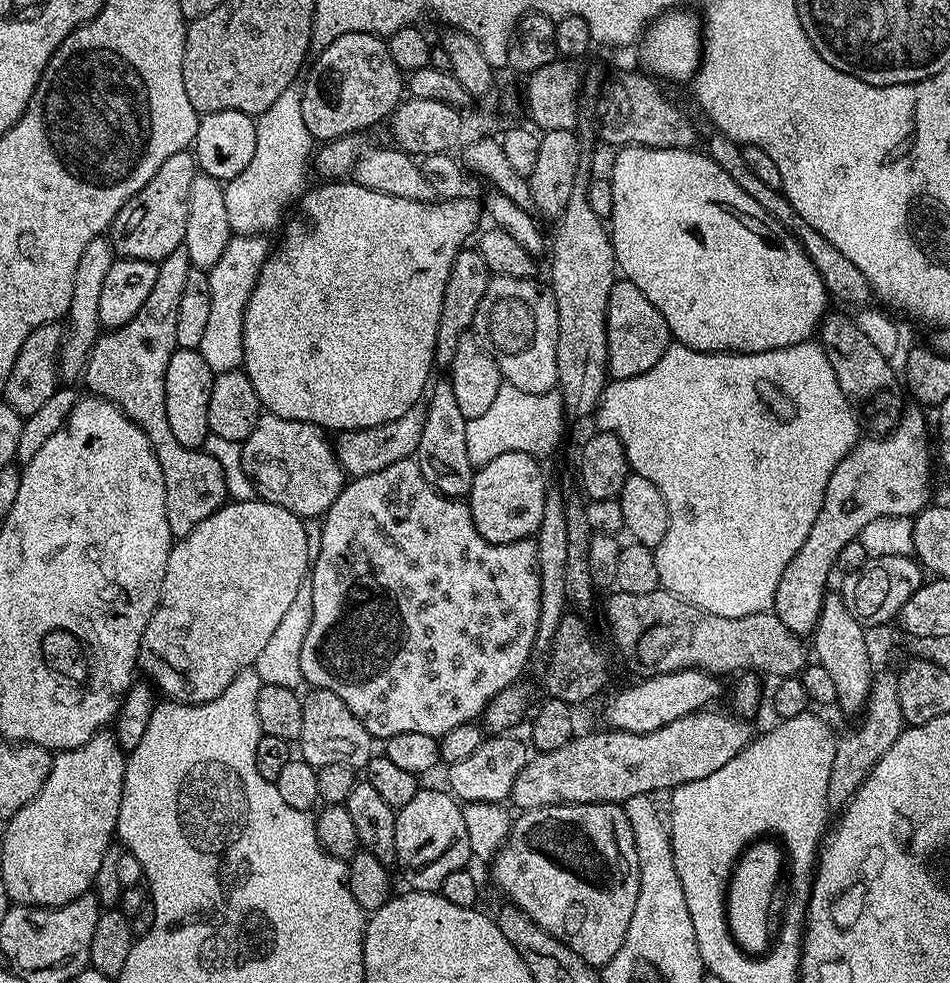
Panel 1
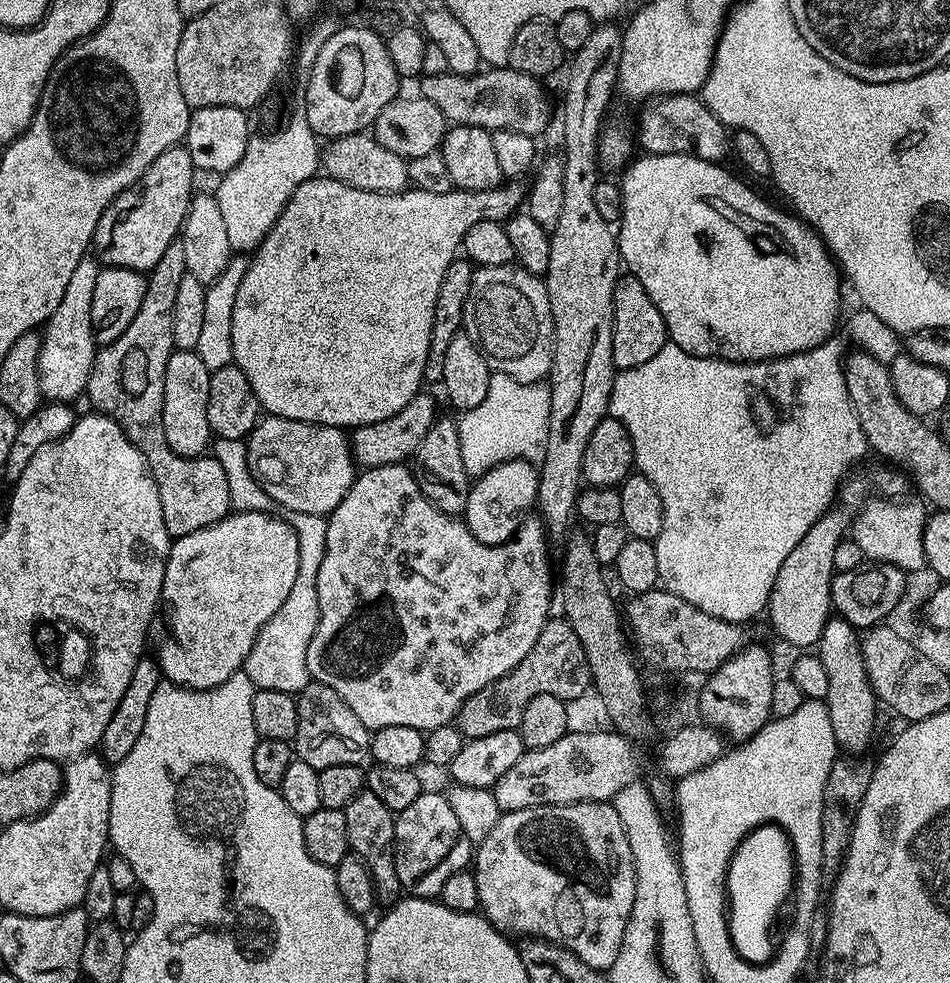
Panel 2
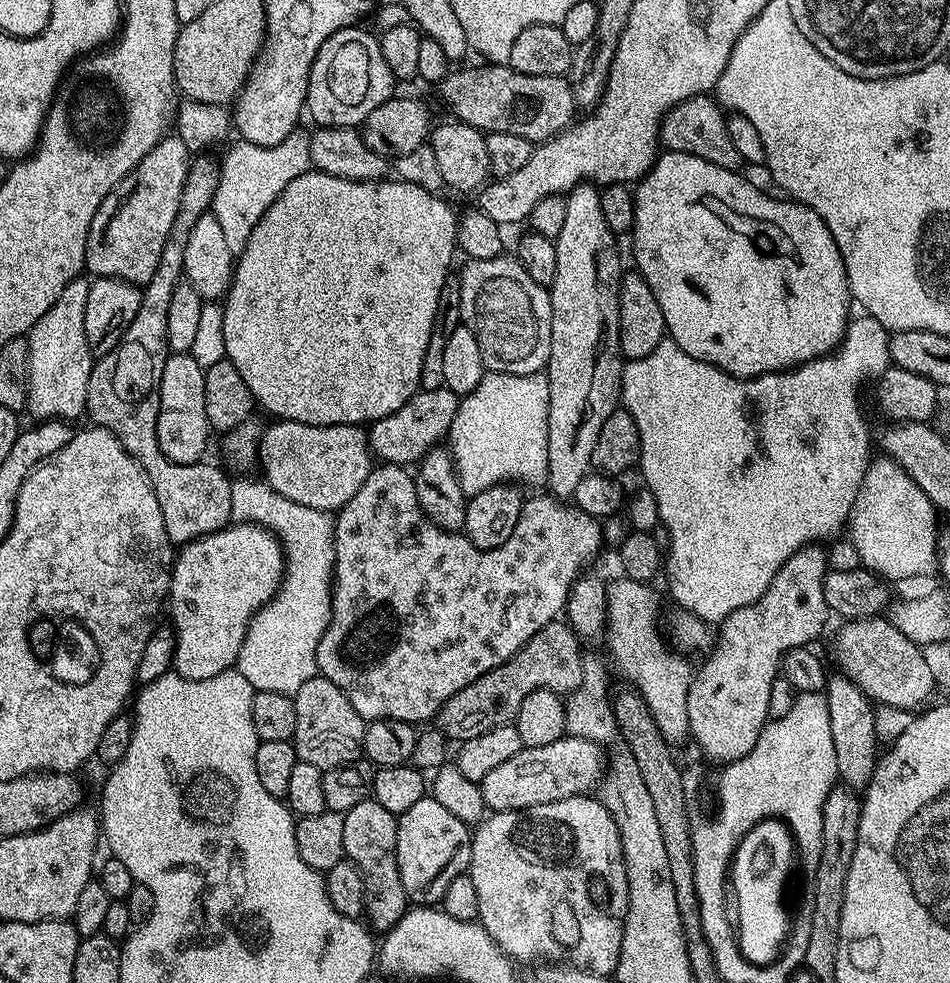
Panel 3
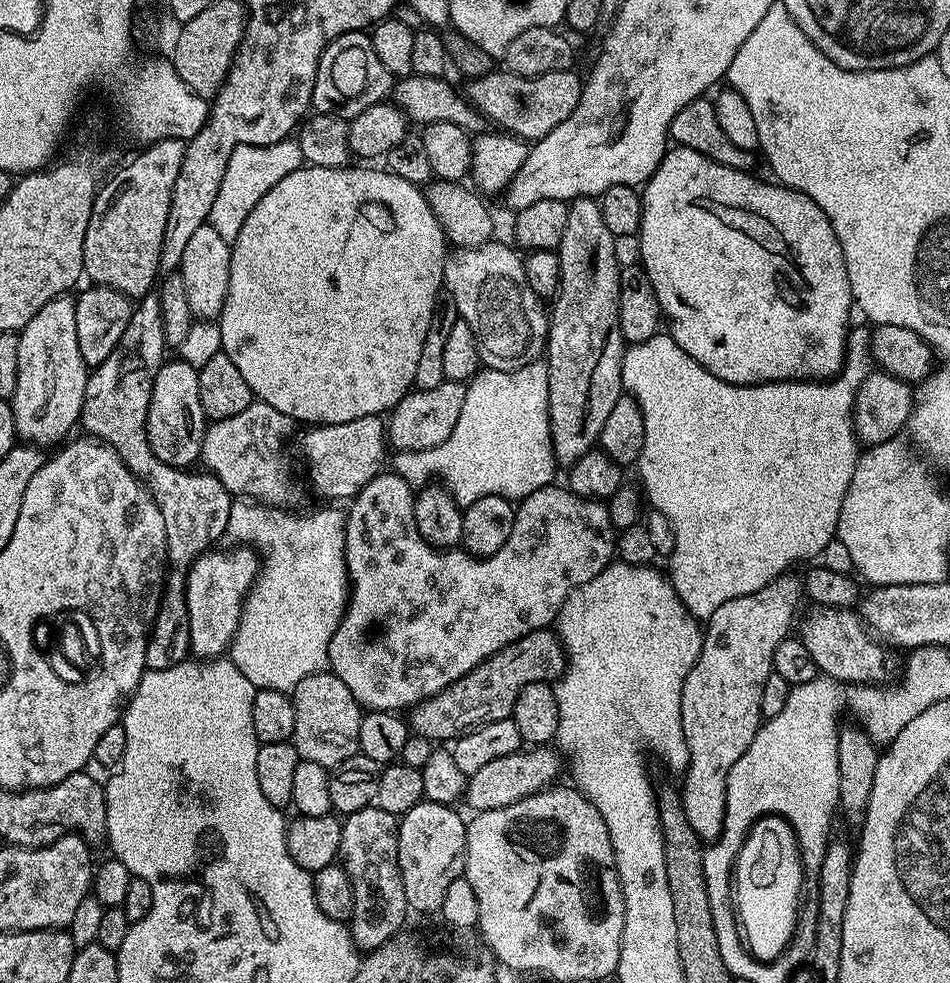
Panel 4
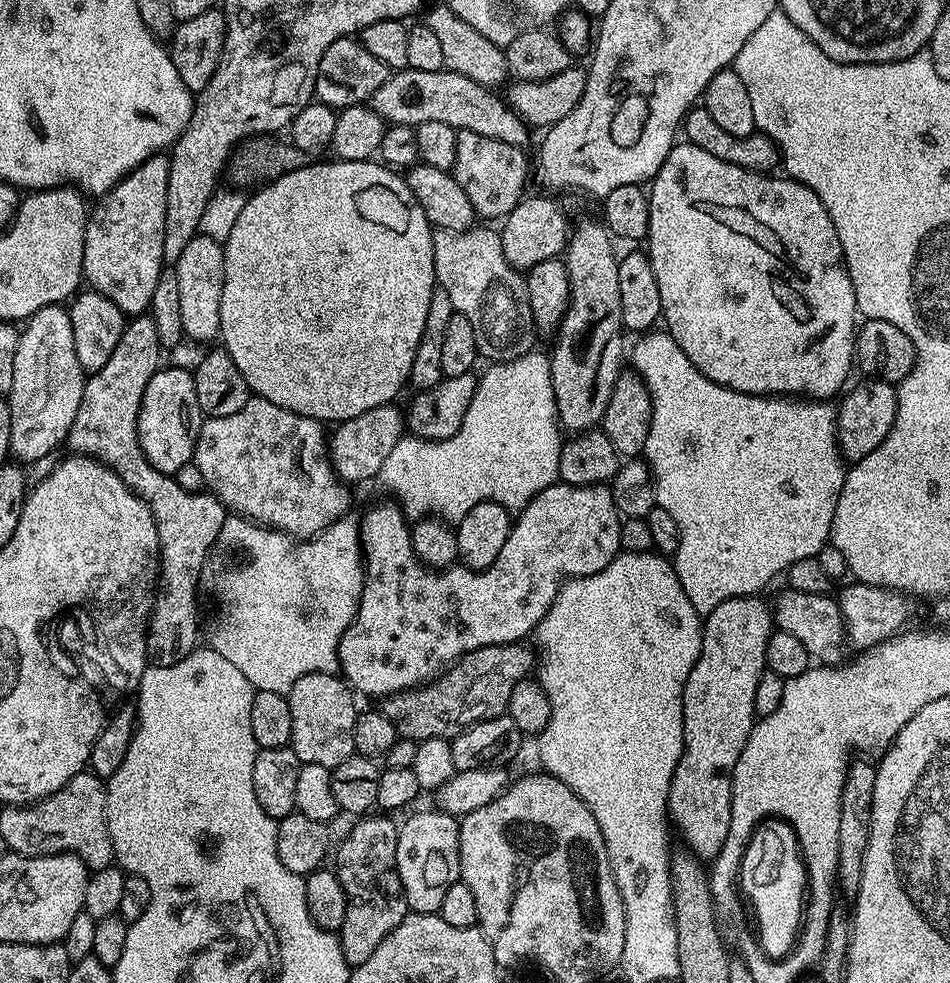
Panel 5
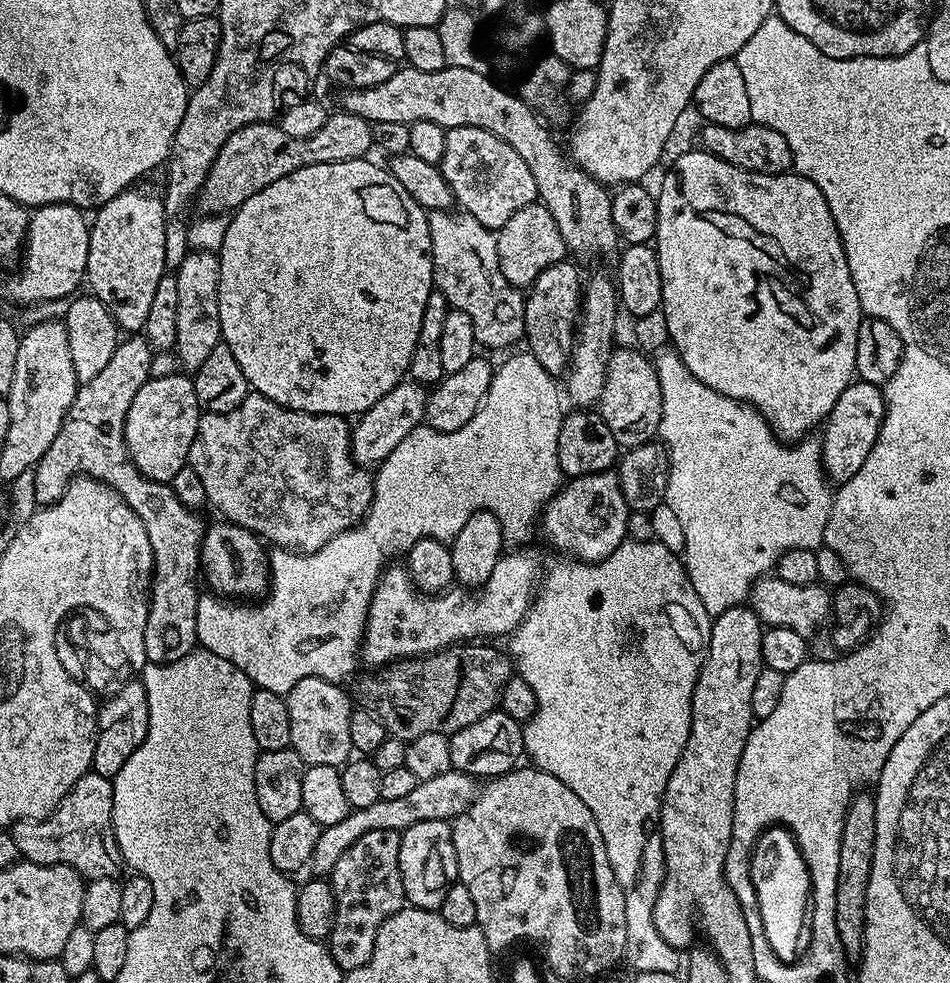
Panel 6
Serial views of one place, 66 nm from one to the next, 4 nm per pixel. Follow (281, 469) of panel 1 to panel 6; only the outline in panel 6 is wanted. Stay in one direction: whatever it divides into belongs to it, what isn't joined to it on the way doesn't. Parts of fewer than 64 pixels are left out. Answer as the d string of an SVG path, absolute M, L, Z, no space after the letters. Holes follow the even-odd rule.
M405 379L390 394L378 398L370 410L361 412L358 419L351 425L352 429L352 456L361 466L378 466L410 434L410 430L424 424L424 411L428 401L428 392L425 385L416 383L415 380Z

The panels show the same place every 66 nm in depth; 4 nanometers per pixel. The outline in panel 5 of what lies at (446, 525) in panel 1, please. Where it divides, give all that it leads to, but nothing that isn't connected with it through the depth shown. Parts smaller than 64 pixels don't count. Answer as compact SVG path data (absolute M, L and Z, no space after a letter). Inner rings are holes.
M557 482L550 486L546 486L546 490L539 492L526 507L519 509L518 515L515 517L512 529L510 530L510 534L506 538L506 542L502 545L502 551L498 553L498 558L494 558L494 562L491 566L489 568L483 568L480 572L475 572L473 568L465 568L463 566L449 566L443 570L437 570L422 563L412 549L412 530L406 523L406 517L403 511L401 511L395 503L392 504L374 505L373 508L365 514L364 520L361 519L359 521L360 550L364 561L362 598L360 599L360 605L356 611L354 622L350 622L346 634L342 634L342 642L338 646L340 672L342 673L343 679L347 681L361 697L364 695L383 698L385 696L392 696L396 692L404 692L407 688L419 688L421 684L427 684L435 680L436 677L444 671L447 665L454 664L456 661L461 660L468 652L478 650L482 646L515 644L523 641L525 638L531 637L533 633L535 633L538 622L540 622L546 614L546 610L550 610L550 606L555 602L556 593L559 592L560 586L565 580L571 580L577 576L598 574L598 570L602 570L621 551L620 522L622 517L620 511L614 506L611 487L602 484L574 486L573 484Z

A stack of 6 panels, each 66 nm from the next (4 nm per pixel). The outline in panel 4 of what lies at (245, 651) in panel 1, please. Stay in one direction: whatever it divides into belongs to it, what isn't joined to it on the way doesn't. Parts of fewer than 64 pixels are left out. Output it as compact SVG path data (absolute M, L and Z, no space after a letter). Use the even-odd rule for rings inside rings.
M232 546L229 552L209 550L200 556L184 579L186 614L190 622L190 652L196 658L220 658L232 647L244 597L252 588L262 563L255 548Z

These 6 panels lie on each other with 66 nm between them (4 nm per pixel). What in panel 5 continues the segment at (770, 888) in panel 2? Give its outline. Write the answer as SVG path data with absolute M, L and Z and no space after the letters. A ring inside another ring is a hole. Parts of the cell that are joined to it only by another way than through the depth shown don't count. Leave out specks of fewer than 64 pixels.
M765 819L752 832L740 867L740 886L751 908L757 940L764 952L772 959L784 959L799 937L807 891L807 872L796 832L784 820Z

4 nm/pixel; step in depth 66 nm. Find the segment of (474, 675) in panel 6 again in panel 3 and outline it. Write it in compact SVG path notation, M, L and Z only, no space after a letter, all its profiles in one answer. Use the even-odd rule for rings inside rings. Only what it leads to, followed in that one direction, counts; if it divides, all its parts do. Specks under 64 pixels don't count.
M563 619L552 620L530 642L517 650L502 666L474 678L470 686L458 690L436 713L434 720L441 732L452 742L463 742L491 728L515 721L518 706L530 690L550 690L571 694L584 677L585 656L580 654L582 641Z

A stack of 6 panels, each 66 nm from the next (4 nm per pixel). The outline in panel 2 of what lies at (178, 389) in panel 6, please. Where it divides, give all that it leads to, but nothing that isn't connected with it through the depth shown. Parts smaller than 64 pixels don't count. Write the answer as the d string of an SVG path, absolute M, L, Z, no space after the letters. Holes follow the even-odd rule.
M174 350L166 362L166 378L164 379L164 401L162 402L162 431L166 434L166 442L170 450L179 456L203 456L209 451L213 439L210 422L206 418L206 402L210 398L210 378L212 373L198 358L195 350Z

